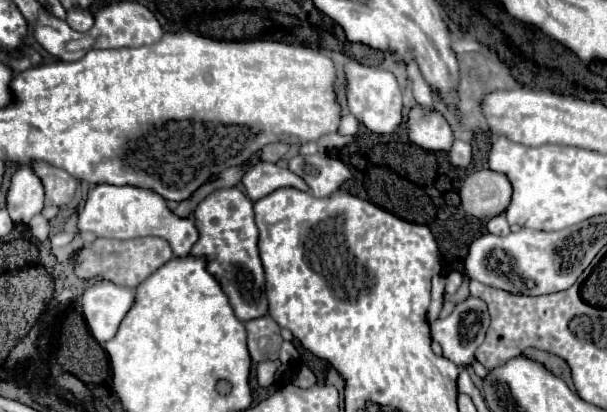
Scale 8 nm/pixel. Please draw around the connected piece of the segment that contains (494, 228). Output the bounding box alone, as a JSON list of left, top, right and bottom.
[487,215,509,235]

